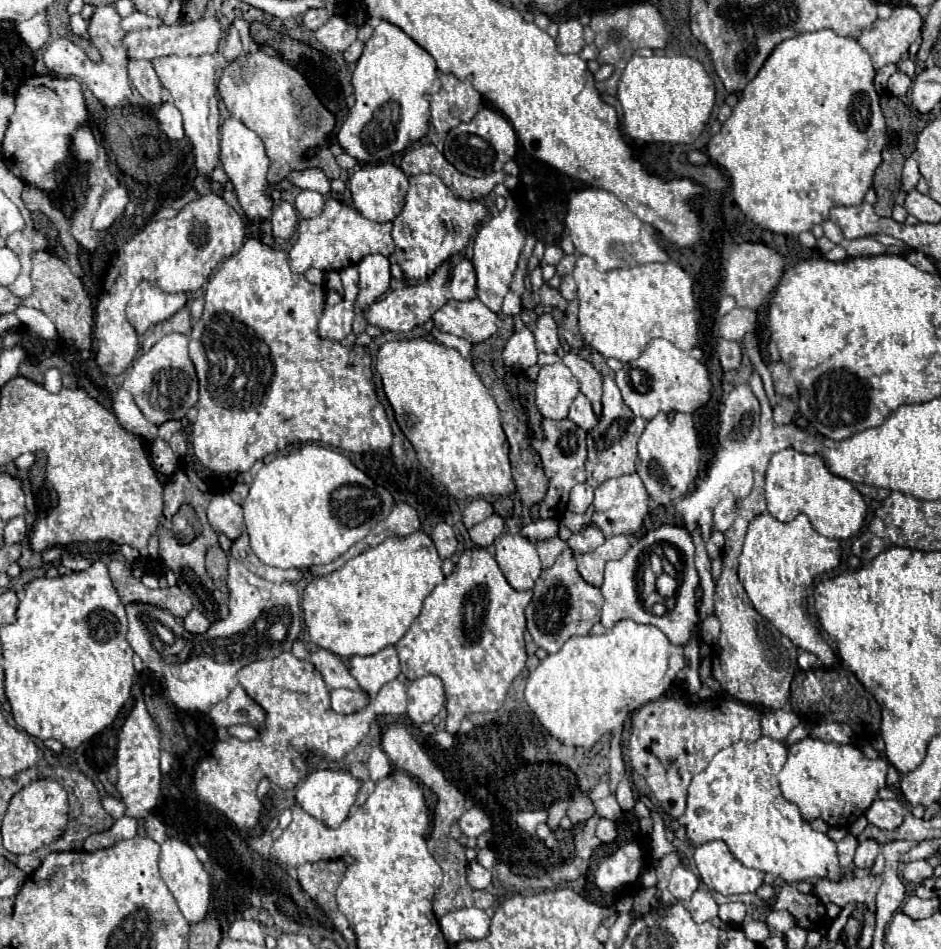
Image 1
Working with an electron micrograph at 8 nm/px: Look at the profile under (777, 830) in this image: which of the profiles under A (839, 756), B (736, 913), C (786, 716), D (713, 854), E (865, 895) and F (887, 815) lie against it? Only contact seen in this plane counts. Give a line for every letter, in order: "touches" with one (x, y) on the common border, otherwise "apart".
A: touches (781, 792)
B: apart
C: touches (773, 738)
D: touches (731, 854)
E: touches (828, 879)
F: apart

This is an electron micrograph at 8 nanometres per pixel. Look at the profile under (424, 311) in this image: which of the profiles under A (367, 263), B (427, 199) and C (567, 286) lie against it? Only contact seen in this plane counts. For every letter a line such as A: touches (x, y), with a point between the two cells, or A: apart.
A: touches (373, 303)
B: touches (431, 274)
C: apart

